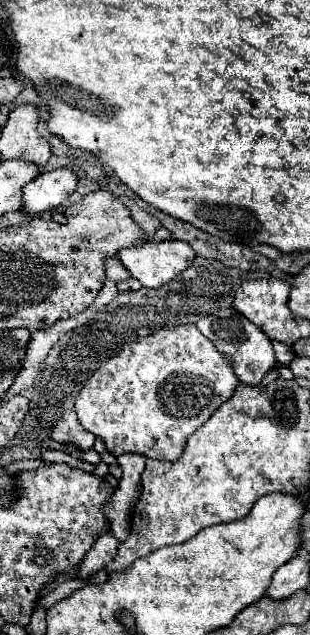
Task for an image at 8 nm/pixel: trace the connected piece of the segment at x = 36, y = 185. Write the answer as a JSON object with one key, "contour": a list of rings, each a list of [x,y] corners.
{"contour":[[[68,167],[40,173],[24,187],[24,209],[28,215],[52,211],[76,191],[76,185],[78,175]]]}

